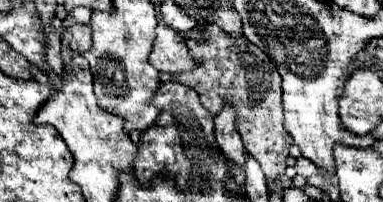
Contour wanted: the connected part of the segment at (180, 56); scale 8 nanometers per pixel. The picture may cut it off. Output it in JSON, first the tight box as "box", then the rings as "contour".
{"box":[149,25,195,73],"contour":[[[167,25],[157,27],[157,37],[153,43],[153,49],[149,53],[149,63],[167,73],[181,73],[195,69],[195,61],[189,55],[189,49],[181,35]]]}

